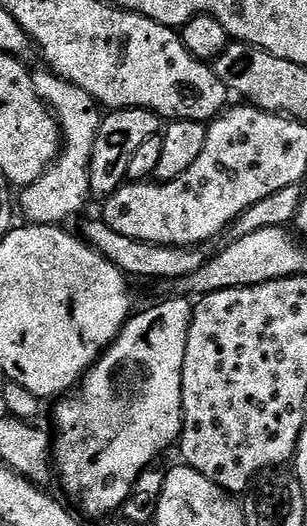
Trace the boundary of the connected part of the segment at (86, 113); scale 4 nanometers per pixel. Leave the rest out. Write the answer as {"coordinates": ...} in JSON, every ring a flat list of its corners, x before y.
{"coordinates":[[41,69,33,71,36,92,52,111,54,117,58,119,58,127,62,130,62,149,58,152,58,159,42,173,40,178,21,191,20,214,21,217,22,214,26,217,23,219,27,223,35,226,56,226,66,224,69,218,76,217,85,208,86,201,91,201,90,161,92,160,92,148,96,148,96,132,100,132,100,124,104,114,98,105,98,101,92,96,88,96,88,92,84,92,84,88,58,77,49,69]]}

